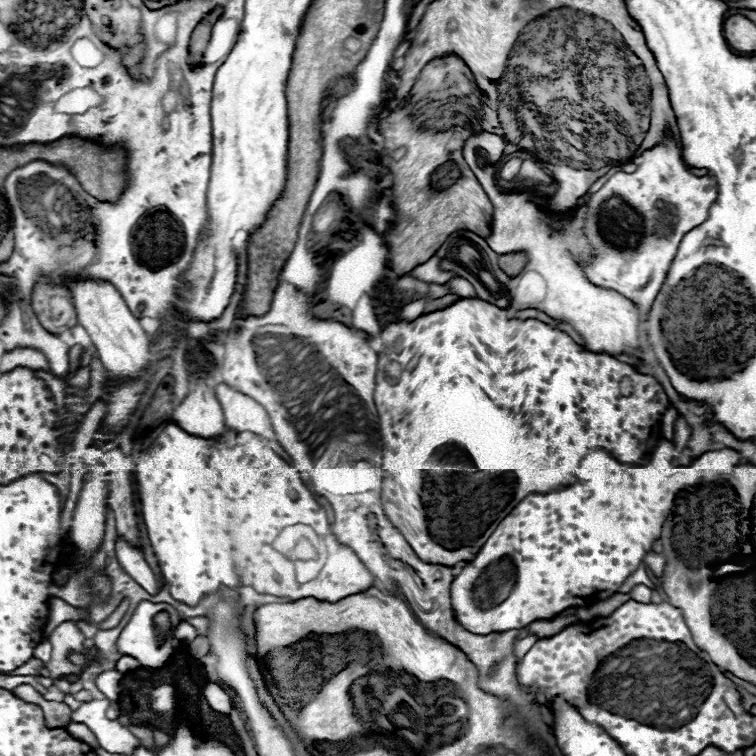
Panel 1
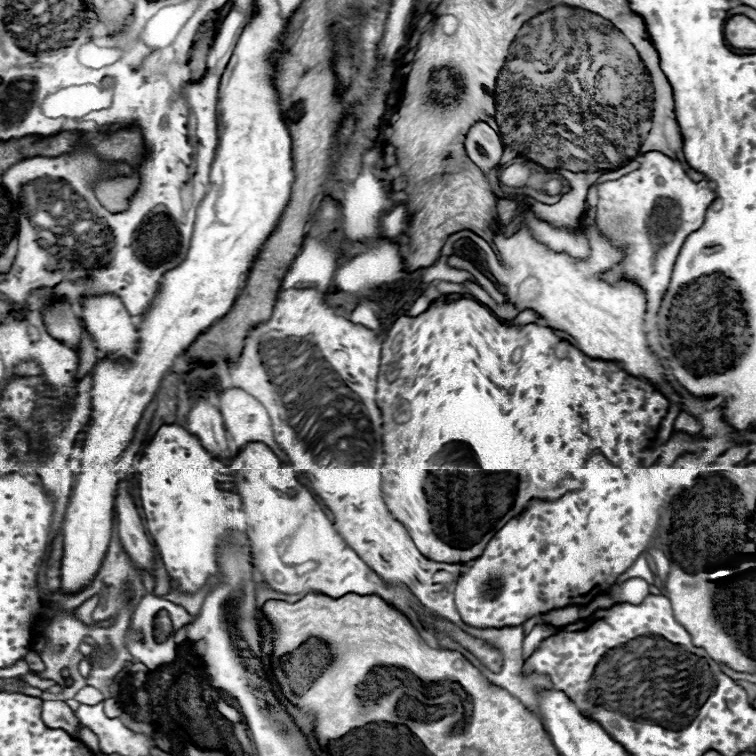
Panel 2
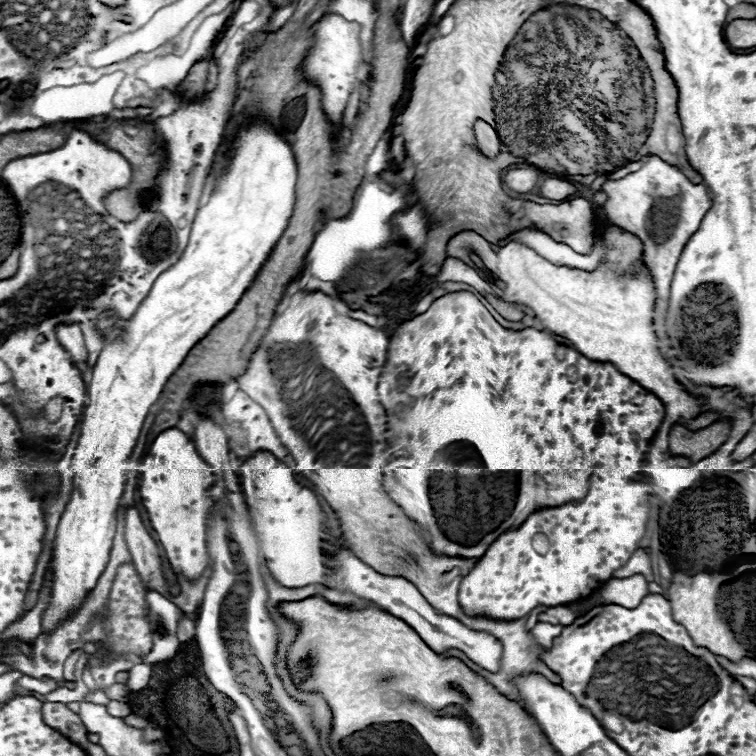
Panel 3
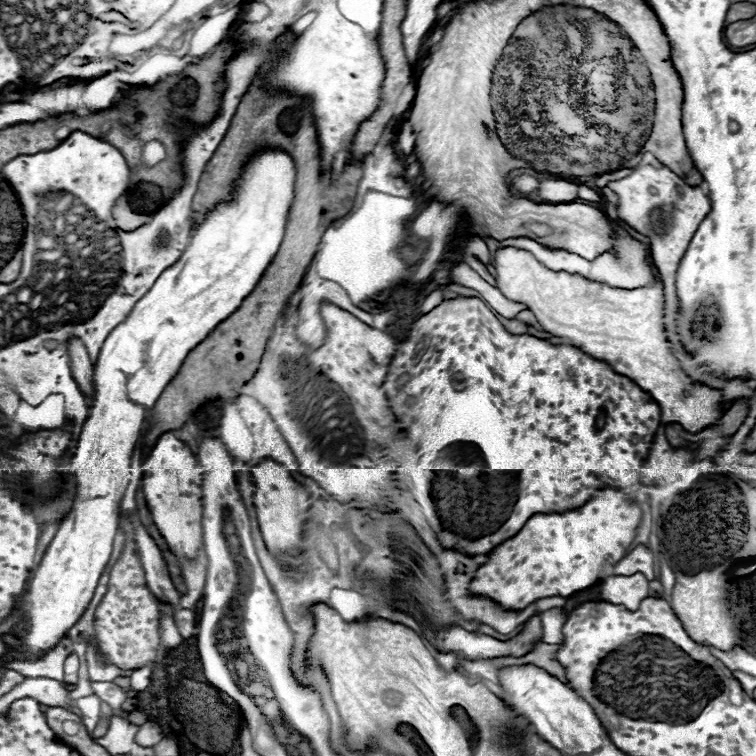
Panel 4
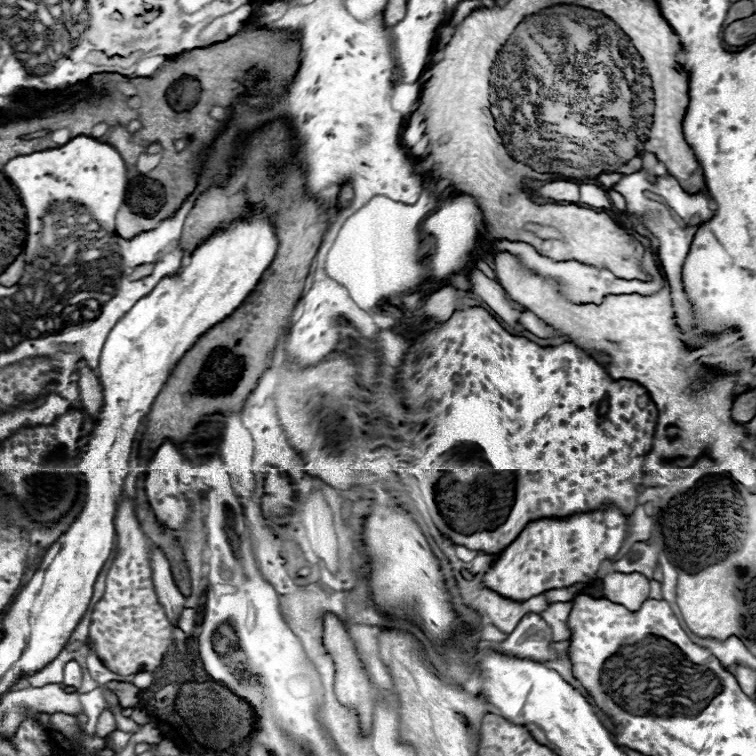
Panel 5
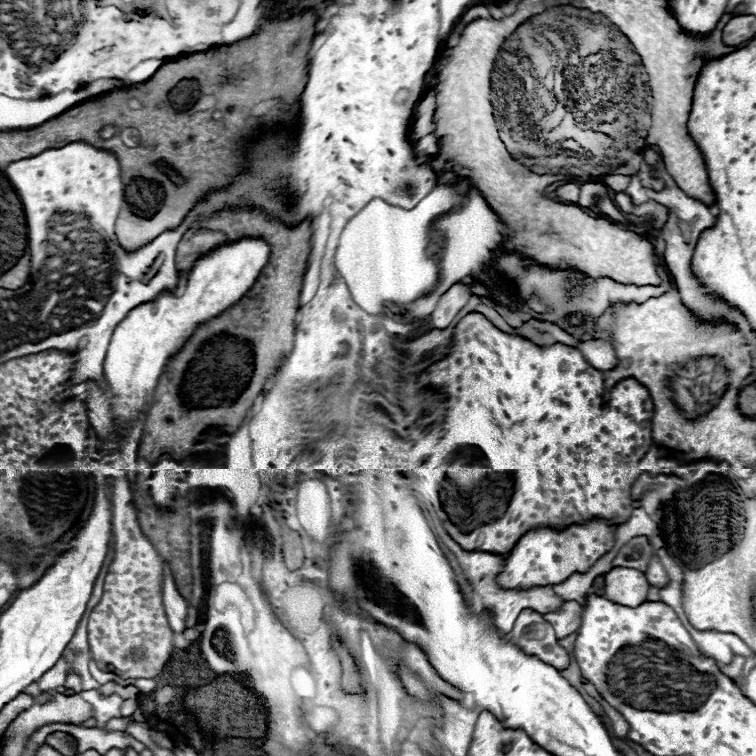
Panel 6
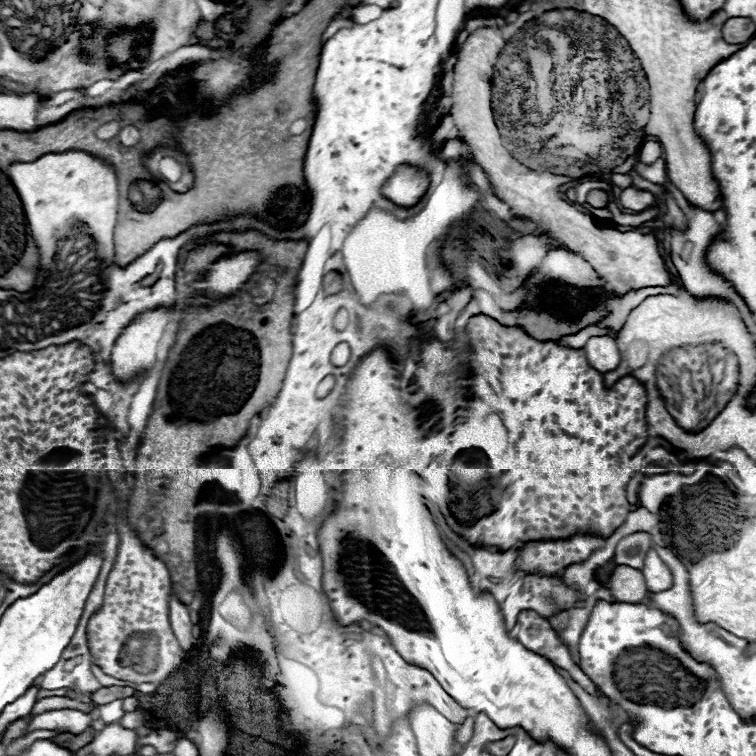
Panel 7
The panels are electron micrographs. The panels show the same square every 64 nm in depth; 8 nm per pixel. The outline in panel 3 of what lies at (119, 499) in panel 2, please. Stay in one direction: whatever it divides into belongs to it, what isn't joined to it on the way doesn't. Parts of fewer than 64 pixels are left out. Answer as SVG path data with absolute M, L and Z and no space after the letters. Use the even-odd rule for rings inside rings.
M128 508L124 512L124 538L128 542L128 552L134 560L134 566L144 582L146 588L156 590L164 596L168 596L166 582L162 576L162 564L160 564L160 552L152 536L146 532L146 526L142 524L142 518L136 508Z

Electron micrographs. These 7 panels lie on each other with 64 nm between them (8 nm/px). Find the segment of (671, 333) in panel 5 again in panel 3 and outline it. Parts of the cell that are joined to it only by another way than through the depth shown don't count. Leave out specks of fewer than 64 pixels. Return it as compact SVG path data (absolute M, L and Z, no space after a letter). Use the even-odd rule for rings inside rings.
M604 226L600 228L598 244L606 246L606 264L598 266L594 272L556 266L522 242L508 242L500 246L498 280L504 284L502 298L506 302L528 306L548 332L568 338L572 346L586 358L612 362L622 374L654 392L664 402L666 416L660 424L660 430L656 432L650 452L658 460L668 460L666 438L672 424L678 422L678 418L696 418L700 414L702 400L686 394L684 386L676 382L670 364L658 352L658 338L654 336L652 328L652 282L644 276L622 276L622 272L632 272L632 266L626 264L626 256L636 256L640 252L638 240Z

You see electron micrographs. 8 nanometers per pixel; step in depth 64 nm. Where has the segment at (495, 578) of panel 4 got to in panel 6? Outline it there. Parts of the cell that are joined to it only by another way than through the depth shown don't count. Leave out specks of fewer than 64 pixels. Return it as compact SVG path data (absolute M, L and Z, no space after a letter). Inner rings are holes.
M594 518L586 524L570 524L562 530L534 528L528 530L510 550L504 570L496 576L496 582L504 590L530 590L532 586L554 586L568 580L572 574L588 572L598 558L614 548L618 524L610 524L602 518Z

